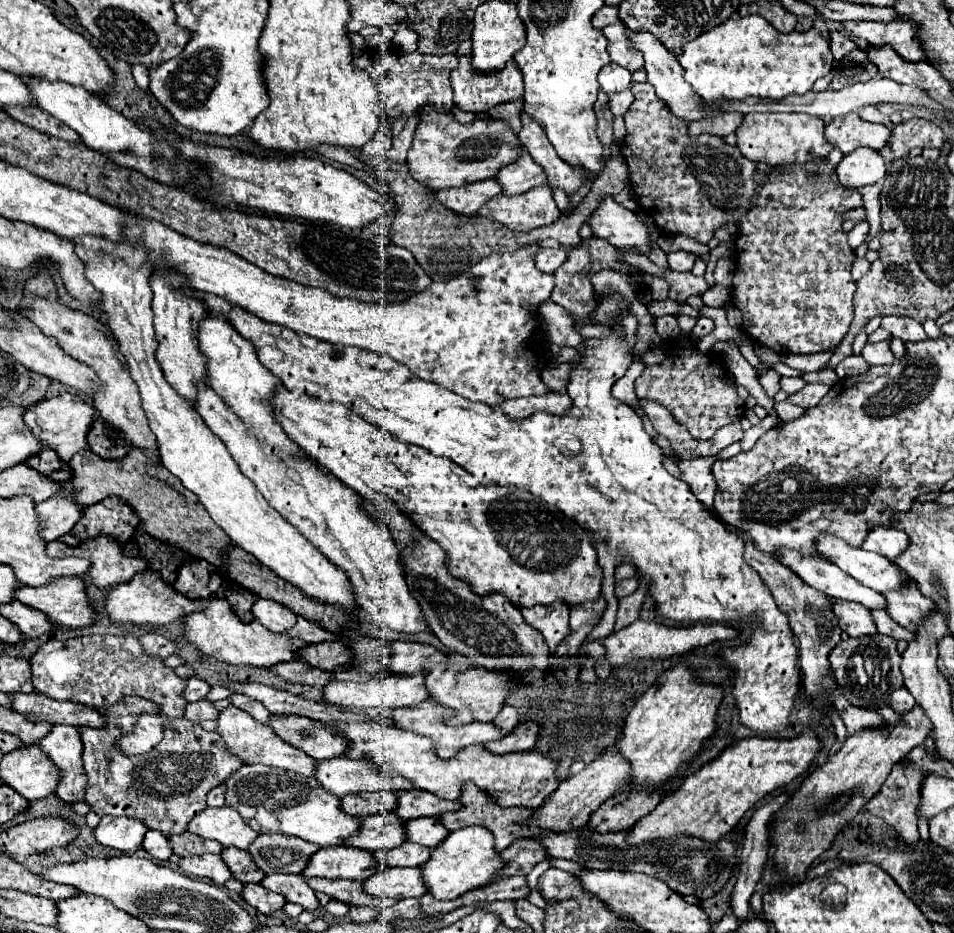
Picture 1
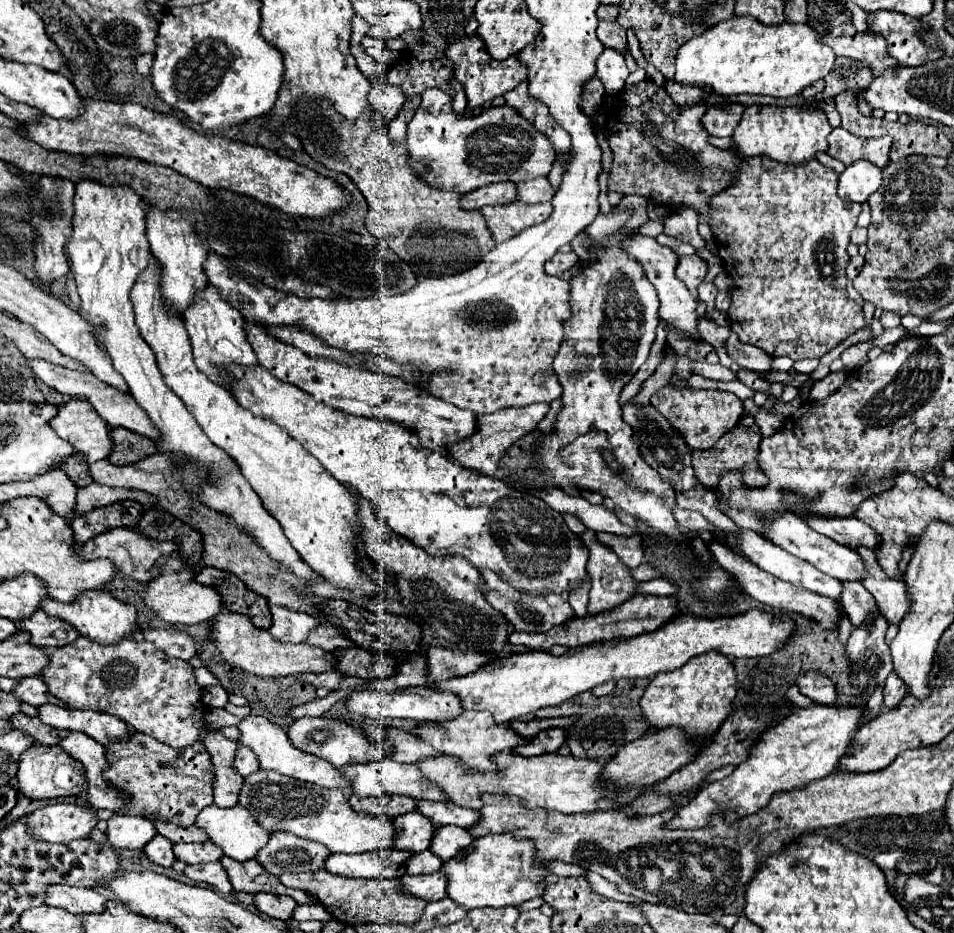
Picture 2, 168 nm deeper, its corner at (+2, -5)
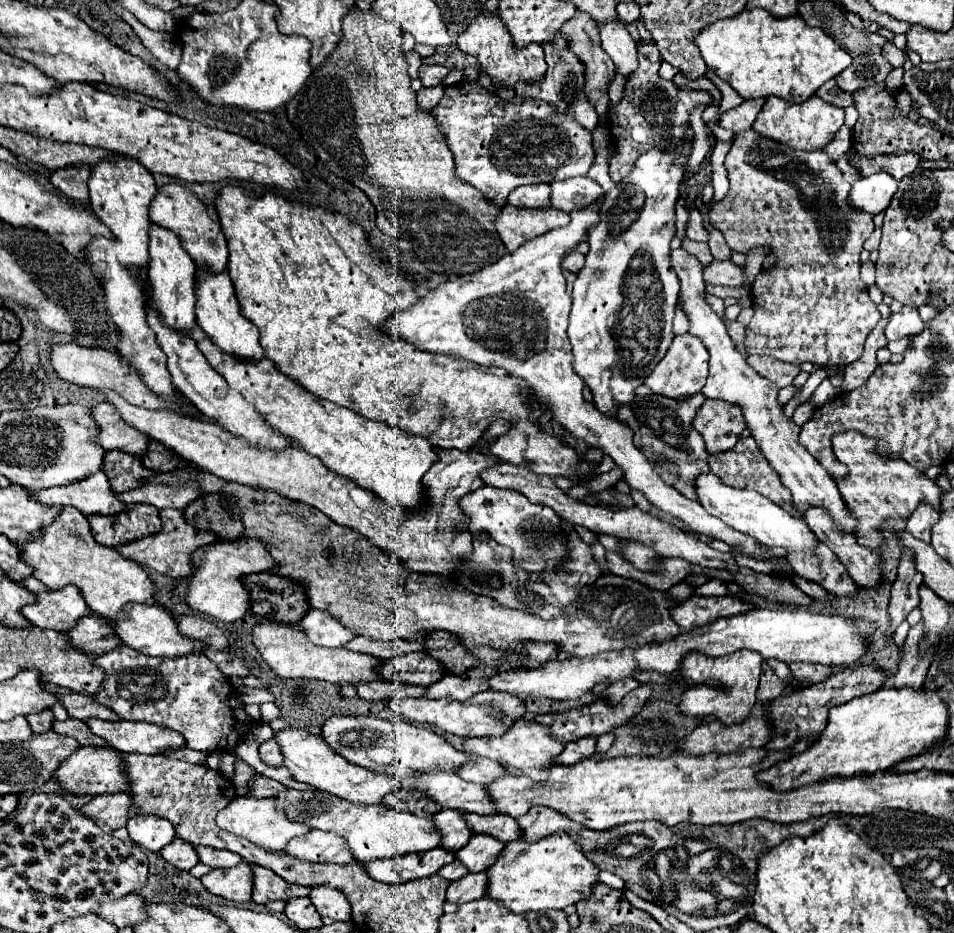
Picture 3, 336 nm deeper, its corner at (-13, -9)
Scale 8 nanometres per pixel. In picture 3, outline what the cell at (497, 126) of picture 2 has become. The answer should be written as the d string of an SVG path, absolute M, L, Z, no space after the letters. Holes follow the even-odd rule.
M461 81L451 87L445 87L445 95L439 105L433 109L437 123L441 125L449 149L455 159L455 175L461 181L467 181L475 189L497 205L507 205L507 197L513 189L529 183L551 183L563 181L569 177L587 175L595 161L595 151L591 145L591 133L581 129L575 119L557 115L555 107L535 99L515 97L511 101L503 101L493 91L487 91L479 81Z

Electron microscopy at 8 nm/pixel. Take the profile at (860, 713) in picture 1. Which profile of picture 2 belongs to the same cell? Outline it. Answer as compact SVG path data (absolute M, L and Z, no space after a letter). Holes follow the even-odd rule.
M806 673L798 679L798 687L802 695L808 695L812 701L822 705L836 705L836 689L828 677L822 673Z

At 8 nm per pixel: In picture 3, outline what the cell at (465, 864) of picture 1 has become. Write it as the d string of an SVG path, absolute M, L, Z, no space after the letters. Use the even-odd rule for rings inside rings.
M559 831L537 843L513 841L501 851L499 859L487 869L487 897L497 899L513 913L529 913L543 909L565 909L587 897L599 883L599 867L593 865L581 851L581 845L567 833Z

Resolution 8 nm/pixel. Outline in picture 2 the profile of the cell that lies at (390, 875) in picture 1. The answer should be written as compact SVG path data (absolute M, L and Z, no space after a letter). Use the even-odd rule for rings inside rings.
M442 873L430 875L404 875L400 877L400 891L406 895L424 899L424 901L440 901L446 897L446 879Z

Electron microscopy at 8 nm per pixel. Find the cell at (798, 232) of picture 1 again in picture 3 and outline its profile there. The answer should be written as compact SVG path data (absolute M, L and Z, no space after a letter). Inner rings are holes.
M755 129L735 135L733 147L725 157L725 169L731 187L709 213L713 227L723 233L727 245L729 239L753 239L755 245L769 245L771 255L779 259L771 271L761 271L753 283L751 301L755 315L747 325L747 355L769 355L793 365L811 361L821 367L843 367L857 361L863 353L867 333L881 317L875 303L869 299L867 285L859 277L859 253L875 225L869 213L851 207L851 185L843 179L843 173L825 149L789 149L789 145L755 133Z

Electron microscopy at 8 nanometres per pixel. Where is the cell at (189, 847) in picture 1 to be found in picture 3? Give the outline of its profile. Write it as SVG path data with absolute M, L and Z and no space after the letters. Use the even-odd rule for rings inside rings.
M195 847L197 853L199 853L199 859L203 865L209 865L209 867L233 867L233 865L239 865L243 859L231 851L219 851L219 849L213 849L213 847Z

